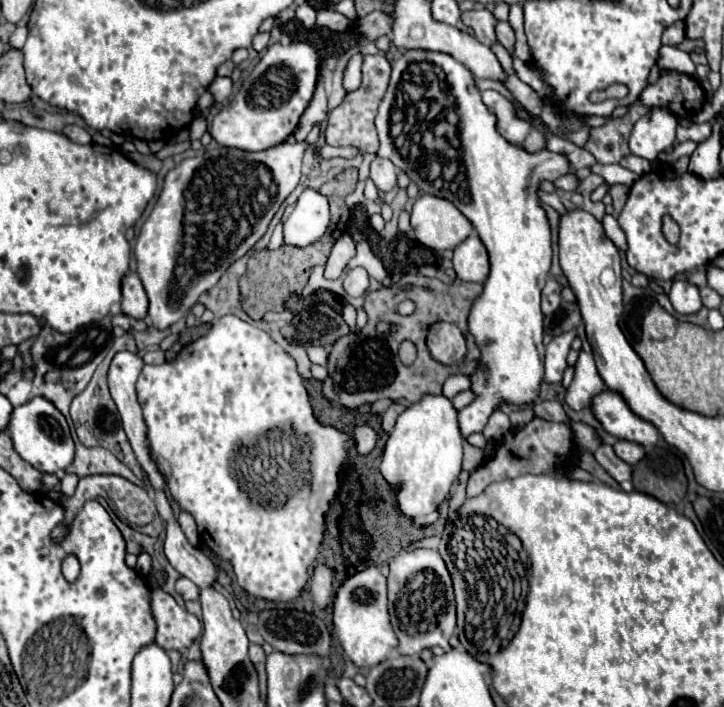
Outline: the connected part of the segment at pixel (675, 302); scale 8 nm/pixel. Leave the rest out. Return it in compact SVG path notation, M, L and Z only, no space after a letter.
M688 281L672 283L668 299L670 299L672 307L676 309L676 313L680 313L680 315L694 315L702 309L702 299L700 299L698 287L694 287Z

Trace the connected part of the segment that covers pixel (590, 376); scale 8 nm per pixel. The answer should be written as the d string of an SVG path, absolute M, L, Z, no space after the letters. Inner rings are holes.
M580 351L574 379L564 393L564 403L570 409L580 411L584 407L592 407L594 397L600 395L602 391L606 391L606 383L602 381L592 355Z

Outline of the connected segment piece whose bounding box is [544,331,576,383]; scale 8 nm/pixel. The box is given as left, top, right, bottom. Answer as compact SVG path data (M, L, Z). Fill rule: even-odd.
M568 331L568 333L554 337L550 341L550 345L546 345L546 375L544 375L544 381L556 383L556 381L562 379L564 369L566 369L566 357L568 357L568 351L570 351L574 337L576 337L576 331Z

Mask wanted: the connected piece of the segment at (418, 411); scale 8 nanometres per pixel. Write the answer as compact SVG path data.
M424 395L398 417L384 447L380 471L396 489L400 513L418 519L438 509L438 505L448 497L452 481L460 475L462 445L464 437L458 427L458 411L444 395Z

